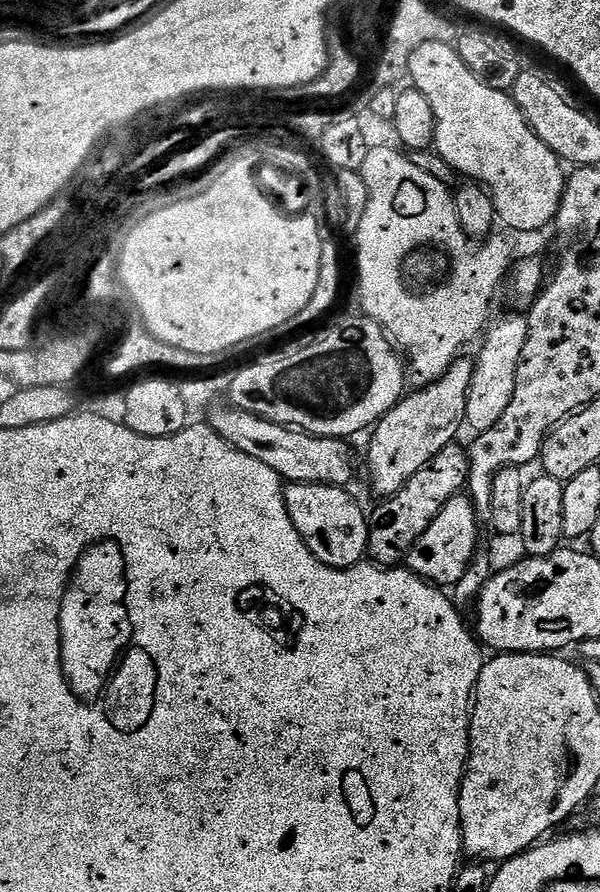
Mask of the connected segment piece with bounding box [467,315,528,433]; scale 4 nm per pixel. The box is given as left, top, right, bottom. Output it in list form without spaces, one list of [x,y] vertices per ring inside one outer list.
[[[523,315],[508,316],[489,330],[488,341],[480,352],[468,395],[467,423],[473,424],[477,433],[490,430],[490,426],[494,426],[494,422],[506,414],[506,406],[510,406],[510,398],[514,398],[514,382],[518,374],[518,362],[522,358],[522,346],[526,346],[527,333],[528,321]]]

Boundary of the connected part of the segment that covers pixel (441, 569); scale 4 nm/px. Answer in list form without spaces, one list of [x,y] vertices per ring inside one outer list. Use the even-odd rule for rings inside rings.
[[[461,494],[448,502],[438,514],[438,518],[430,522],[426,534],[422,534],[408,552],[406,557],[408,571],[418,574],[429,584],[455,586],[478,552],[476,516],[478,517],[478,509],[467,495]]]

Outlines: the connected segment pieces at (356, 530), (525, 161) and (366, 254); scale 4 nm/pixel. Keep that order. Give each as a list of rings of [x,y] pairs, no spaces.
[[[293,484],[284,490],[286,506],[306,546],[328,568],[352,568],[368,551],[369,519],[343,487],[334,484]]]
[[[426,42],[414,50],[408,67],[411,87],[426,94],[426,102],[430,102],[430,110],[434,110],[436,119],[436,135],[434,151],[461,177],[475,182],[488,189],[494,206],[497,221],[516,232],[536,232],[553,223],[564,197],[566,183],[565,165],[559,156],[534,134],[534,130],[524,120],[522,110],[512,101],[507,92],[490,90],[486,82],[474,78],[462,62],[452,44],[442,42]]]
[[[369,147],[366,162],[360,167],[359,173],[368,191],[368,205],[355,225],[356,268],[360,271],[363,315],[382,325],[406,357],[411,375],[413,372],[419,383],[425,385],[442,378],[463,353],[460,351],[487,326],[496,291],[503,280],[505,283],[509,279],[514,267],[514,255],[511,246],[497,234],[489,235],[483,242],[474,242],[458,218],[455,195],[438,178],[426,174],[426,170],[418,170],[411,158],[400,152]]]

